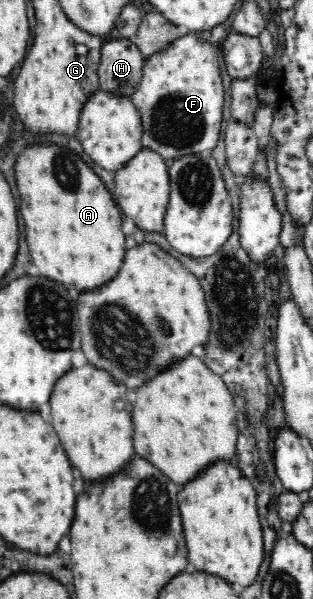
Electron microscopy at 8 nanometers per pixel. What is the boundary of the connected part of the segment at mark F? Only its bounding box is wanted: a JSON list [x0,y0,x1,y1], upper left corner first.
[129,33,224,162]

